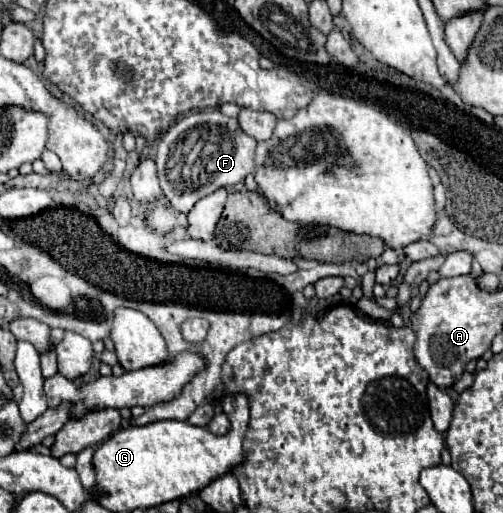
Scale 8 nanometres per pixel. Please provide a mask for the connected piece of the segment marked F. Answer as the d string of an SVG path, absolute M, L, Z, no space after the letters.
M217 108L189 112L163 134L155 164L161 190L169 204L181 214L189 214L197 200L223 186L241 182L255 170L255 140L247 136L235 118L223 116Z

